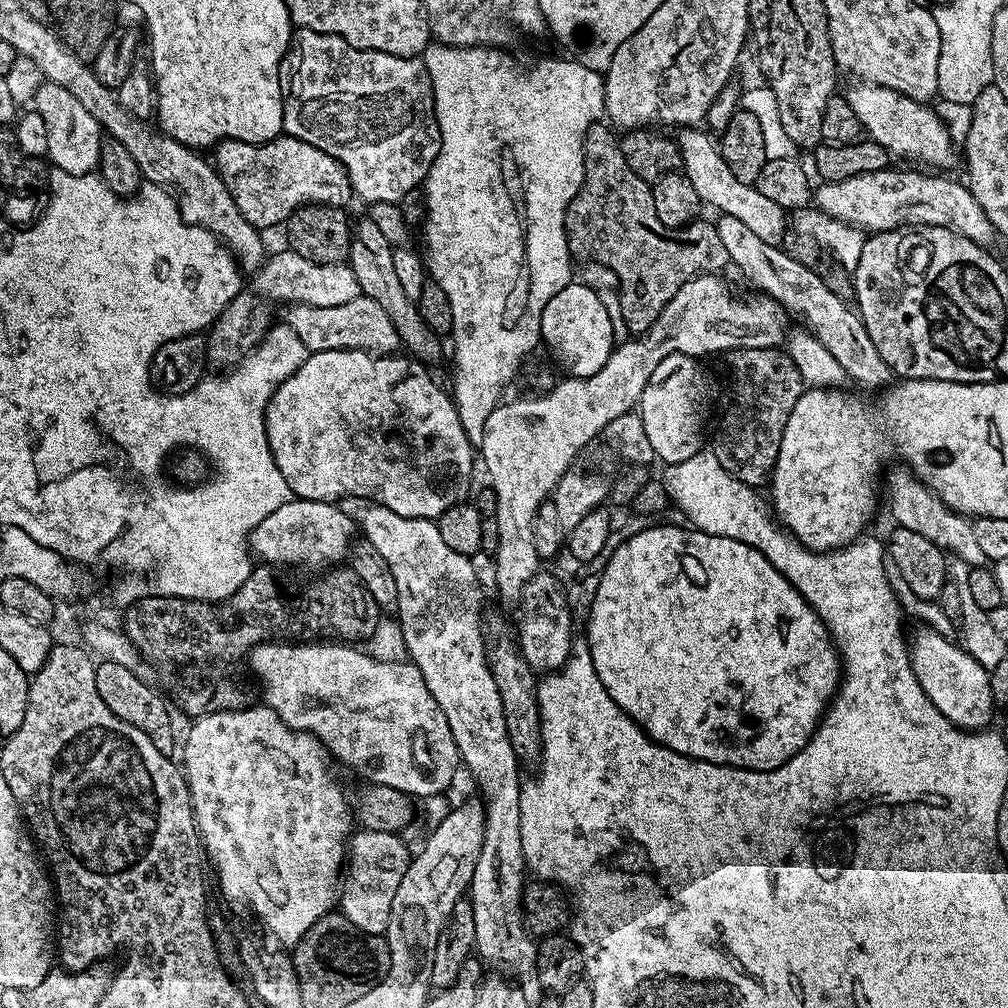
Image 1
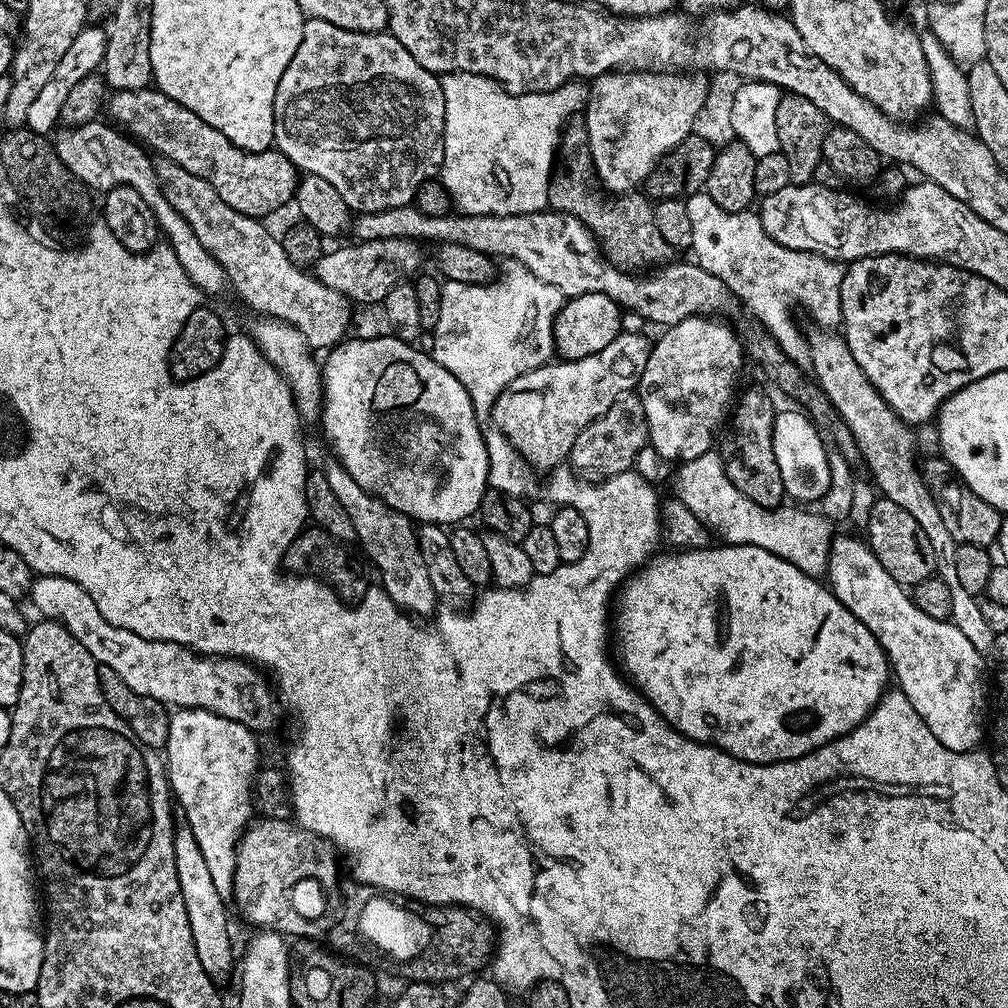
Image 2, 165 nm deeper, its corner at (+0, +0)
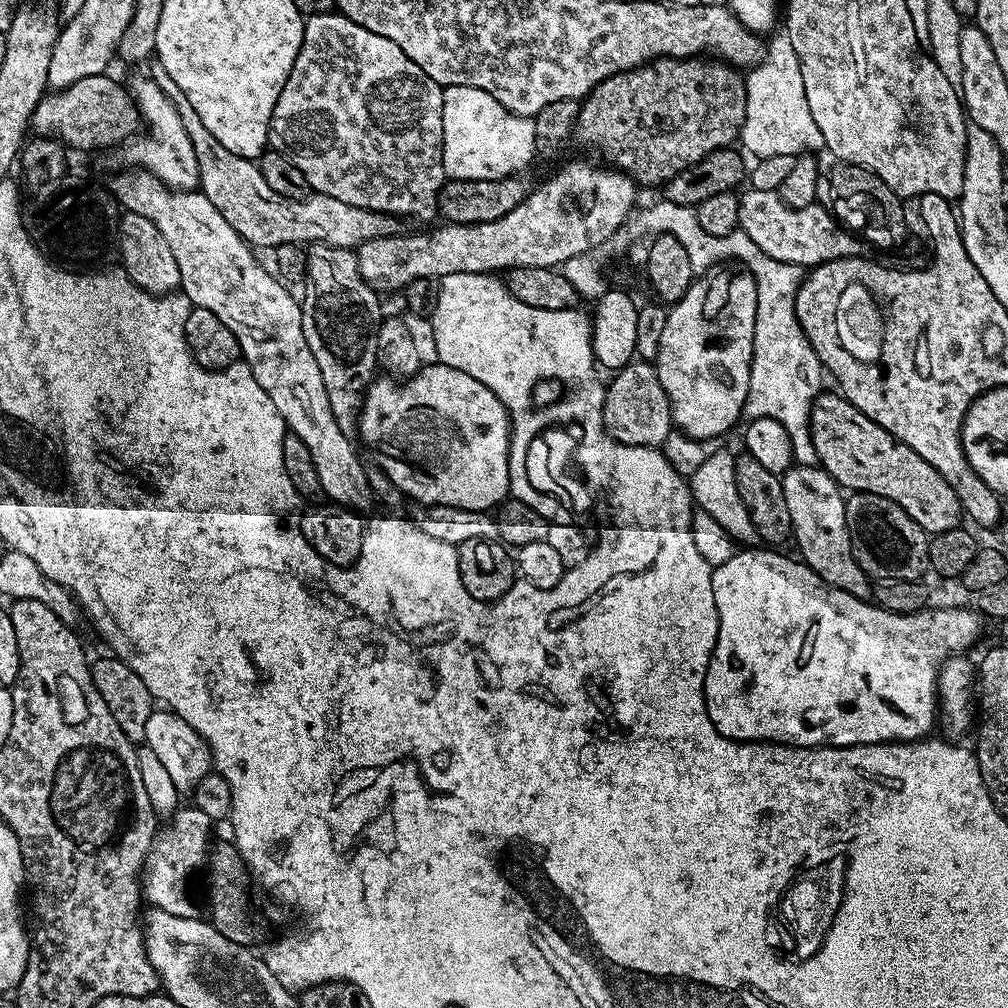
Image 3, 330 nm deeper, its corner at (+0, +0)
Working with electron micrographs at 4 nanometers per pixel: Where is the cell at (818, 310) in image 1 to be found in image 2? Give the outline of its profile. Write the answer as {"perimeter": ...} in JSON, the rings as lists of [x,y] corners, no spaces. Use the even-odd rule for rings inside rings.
{"perimeter":[[[828,330],[821,331],[824,332],[822,334],[816,334],[812,338],[809,337],[808,340],[808,349],[807,349],[807,356],[810,356],[810,364],[814,370],[814,374],[821,386],[819,388],[821,390],[821,393],[825,395],[828,399],[829,404],[832,406],[833,411],[835,412],[835,415],[841,420],[841,423],[845,424],[847,428],[851,431],[852,434],[852,440],[856,444],[856,449],[858,451],[859,456],[861,455],[865,464],[868,466],[868,470],[870,472],[869,477],[871,478],[871,481],[873,482],[873,485],[875,486],[875,489],[885,498],[892,502],[895,502],[898,504],[898,506],[901,506],[908,514],[911,514],[914,516],[914,520],[918,522],[918,526],[922,526],[922,530],[926,532],[926,538],[930,541],[930,546],[934,548],[934,556],[935,556],[935,562],[936,562],[936,569],[937,569],[937,575],[939,575],[948,585],[950,588],[950,594],[951,594],[951,621],[953,624],[958,626],[959,630],[962,632],[962,634],[965,635],[967,639],[971,643],[973,643],[974,648],[981,652],[981,654],[989,653],[993,646],[993,638],[995,636],[995,632],[993,628],[990,626],[988,622],[984,619],[982,615],[982,610],[980,608],[981,603],[977,600],[977,597],[974,597],[968,593],[966,593],[966,590],[962,589],[962,586],[959,585],[959,579],[958,579],[958,570],[955,569],[954,563],[957,562],[957,546],[958,541],[953,537],[952,534],[950,534],[950,530],[946,527],[946,522],[942,519],[942,514],[940,507],[937,506],[935,493],[932,491],[931,487],[929,486],[929,483],[925,480],[925,477],[923,476],[923,473],[921,472],[921,469],[918,465],[918,460],[916,464],[916,436],[914,434],[915,429],[911,426],[905,423],[903,419],[895,411],[893,411],[892,407],[884,400],[882,399],[881,395],[878,394],[876,387],[870,383],[869,379],[866,378],[864,373],[861,370],[861,367],[858,366],[858,362],[854,360],[854,356],[850,354],[850,348],[848,346],[848,343],[845,342],[843,335],[840,335],[839,333],[836,334],[830,334],[828,333]]]}

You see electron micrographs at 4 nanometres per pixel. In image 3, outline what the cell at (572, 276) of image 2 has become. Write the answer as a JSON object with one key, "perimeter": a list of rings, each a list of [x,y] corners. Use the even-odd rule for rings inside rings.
{"perimeter":[[[158,62],[153,63],[150,75],[162,91],[171,94],[174,106],[182,118],[182,126],[186,126],[186,134],[190,134],[190,142],[194,146],[194,154],[198,158],[200,171],[199,191],[204,193],[214,207],[246,243],[253,249],[268,248],[275,250],[283,244],[325,244],[326,246],[359,249],[367,240],[377,240],[383,236],[401,235],[401,217],[391,216],[389,212],[366,210],[362,206],[350,206],[350,202],[342,202],[338,198],[330,198],[317,192],[303,198],[278,194],[262,178],[259,163],[242,158],[238,154],[230,154],[206,126],[202,126],[202,118],[194,111],[194,106],[186,102],[186,94],[176,91],[170,74]]]}

